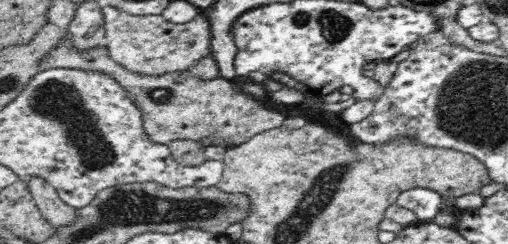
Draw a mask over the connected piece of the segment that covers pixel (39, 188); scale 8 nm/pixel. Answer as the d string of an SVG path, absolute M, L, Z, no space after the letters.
M41 177L26 179L30 195L34 198L42 218L57 228L62 225L72 225L76 221L78 208L66 205L57 191Z

